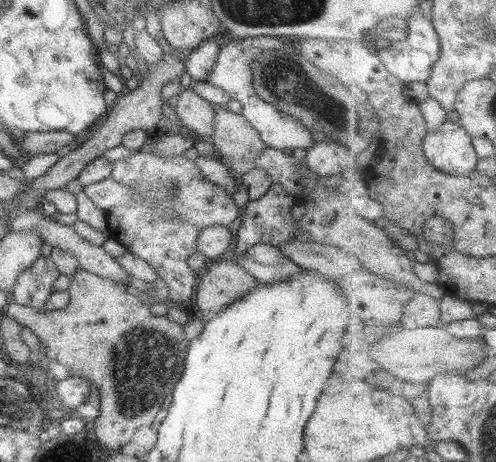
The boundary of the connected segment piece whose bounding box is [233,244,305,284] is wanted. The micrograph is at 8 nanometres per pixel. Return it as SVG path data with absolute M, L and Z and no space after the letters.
M255 244L233 259L259 283L283 282L305 269L282 254L279 247Z

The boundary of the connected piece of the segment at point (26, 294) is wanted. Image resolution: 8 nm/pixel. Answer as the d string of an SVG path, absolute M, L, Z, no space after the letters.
M38 256L30 269L22 272L17 279L10 299L22 306L44 311L44 304L53 294L54 283L60 275L51 256Z

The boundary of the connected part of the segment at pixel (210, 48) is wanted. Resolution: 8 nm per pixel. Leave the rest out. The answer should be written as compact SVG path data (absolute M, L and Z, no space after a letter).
M212 37L200 41L196 48L186 53L187 75L190 75L193 81L206 82L208 75L212 73L212 69L216 65L220 49L221 47Z

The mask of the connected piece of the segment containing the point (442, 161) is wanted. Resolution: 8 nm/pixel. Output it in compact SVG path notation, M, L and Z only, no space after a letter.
M446 121L425 140L427 158L437 169L458 177L471 176L480 164L474 137L459 122Z

